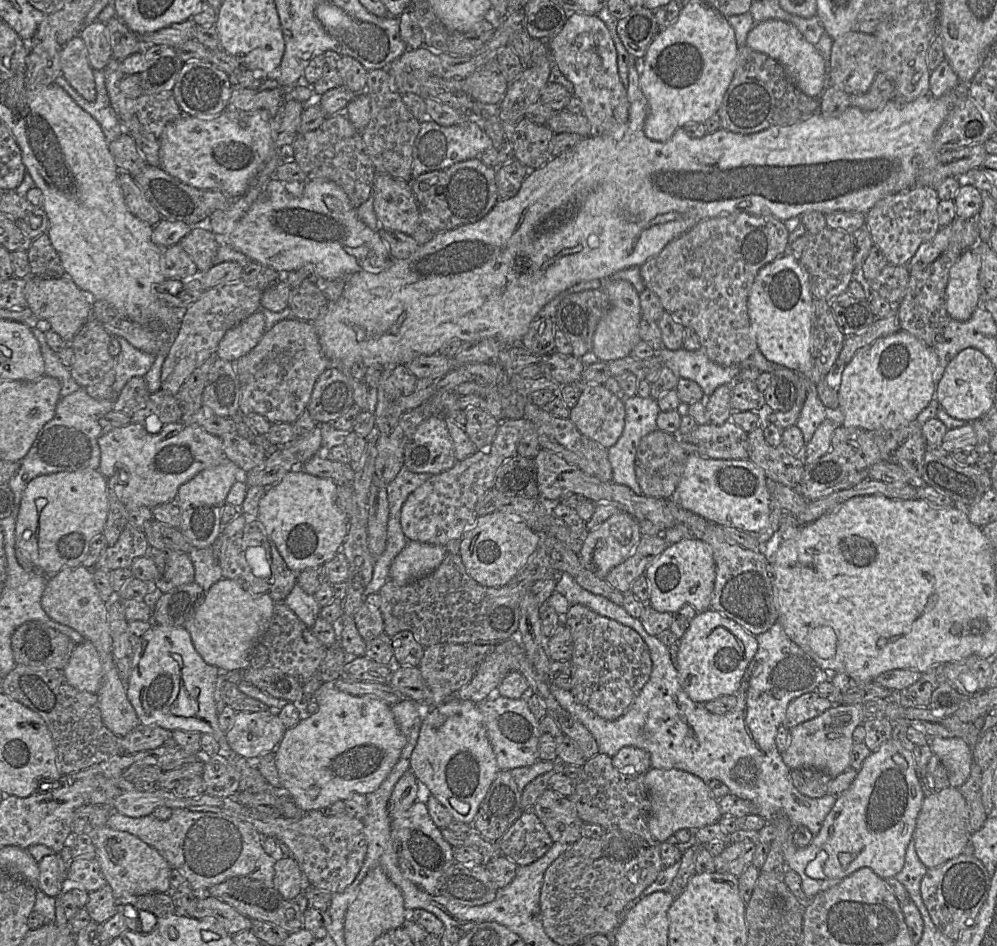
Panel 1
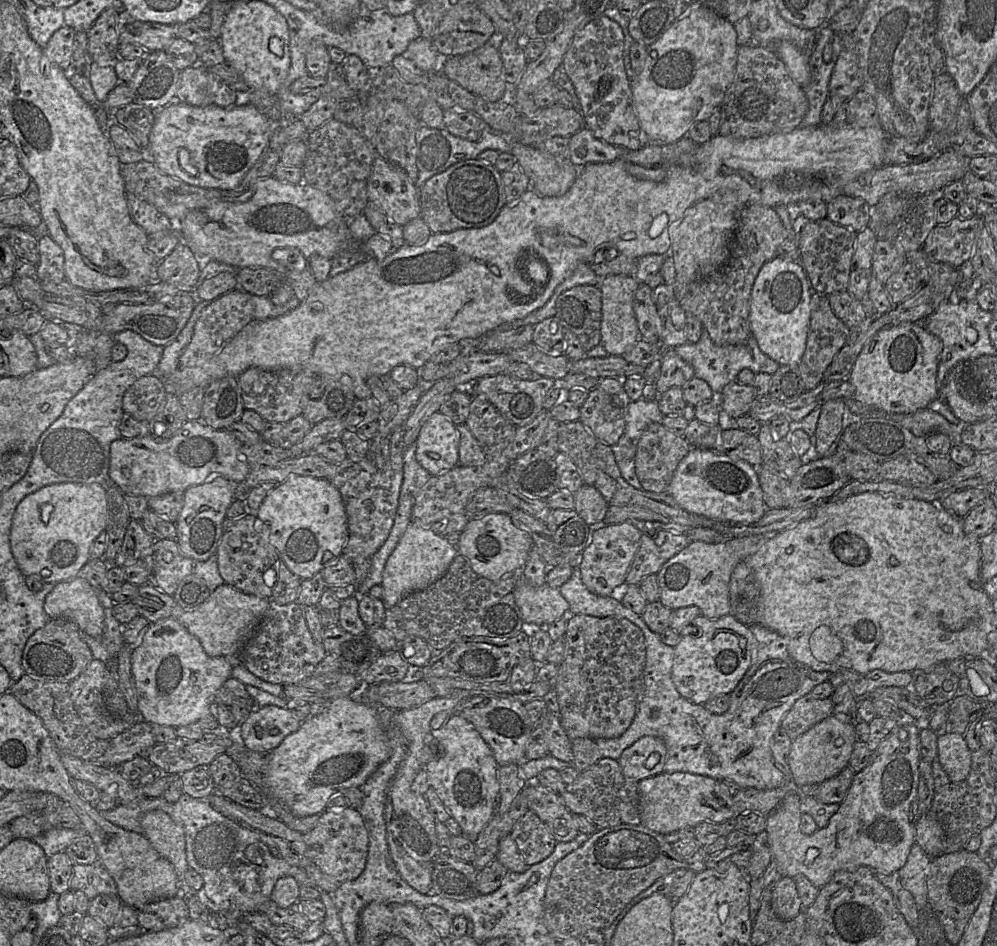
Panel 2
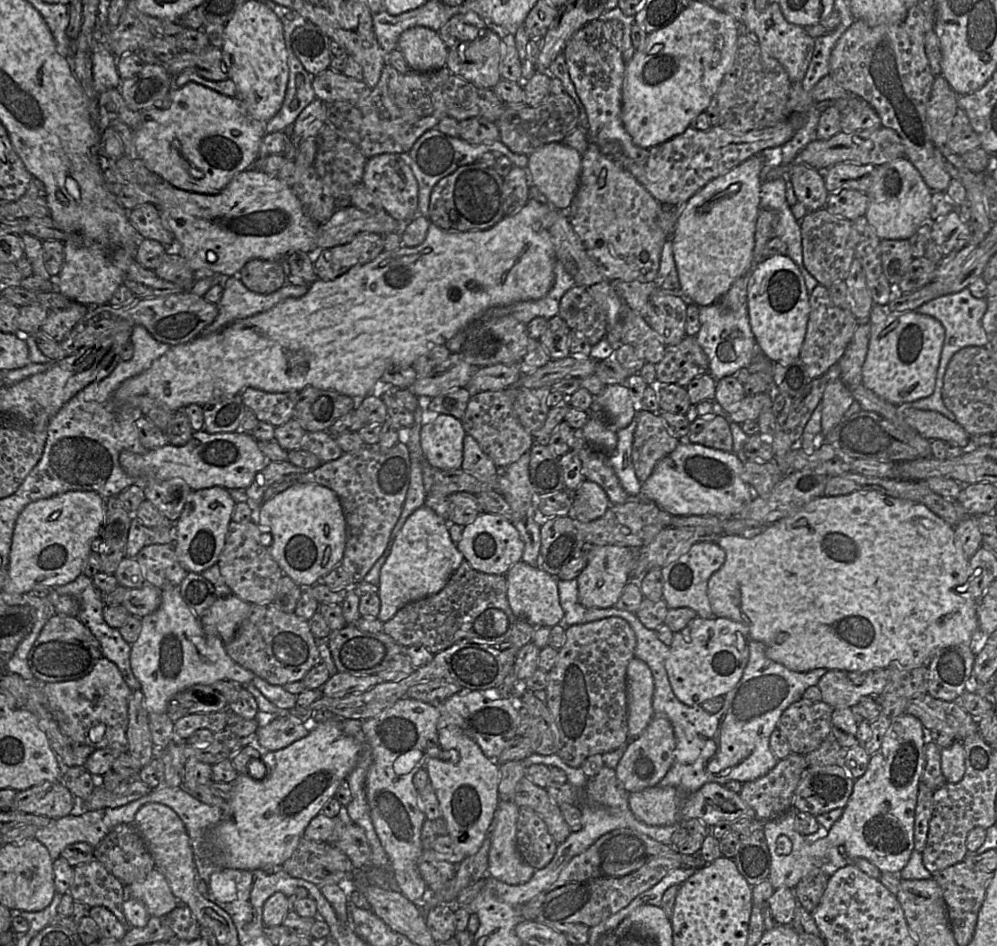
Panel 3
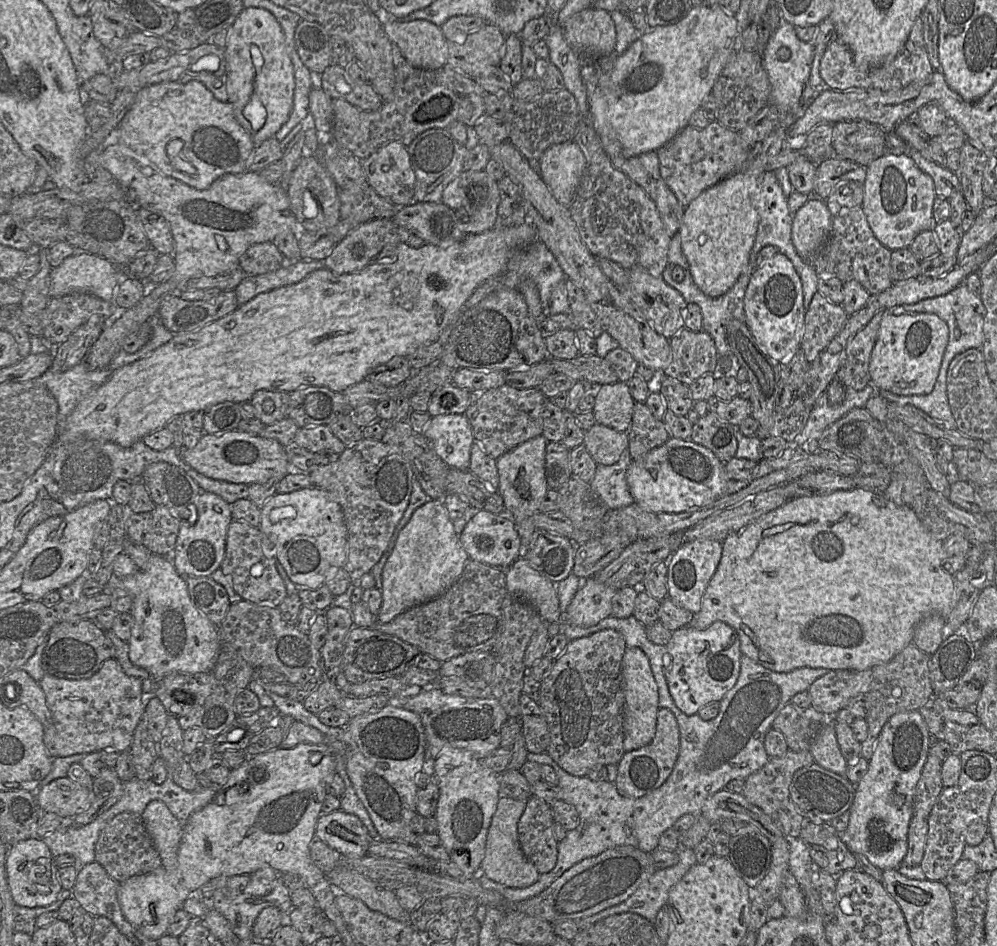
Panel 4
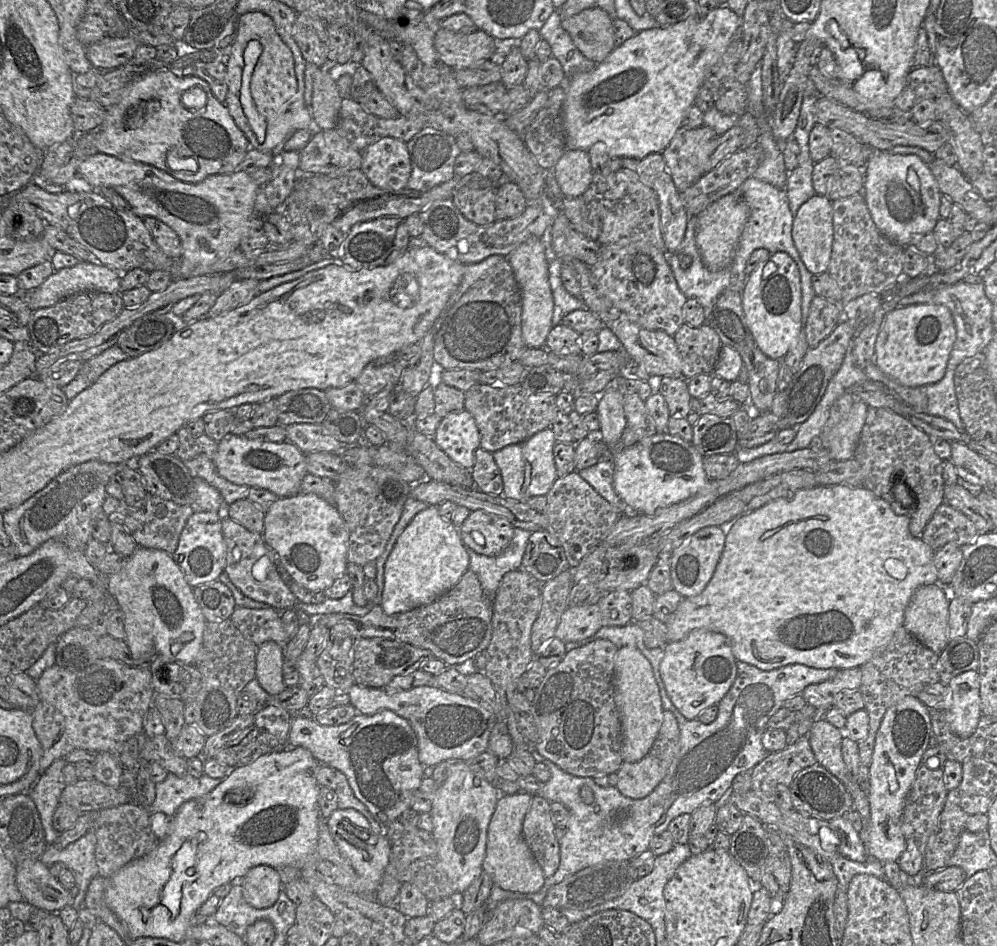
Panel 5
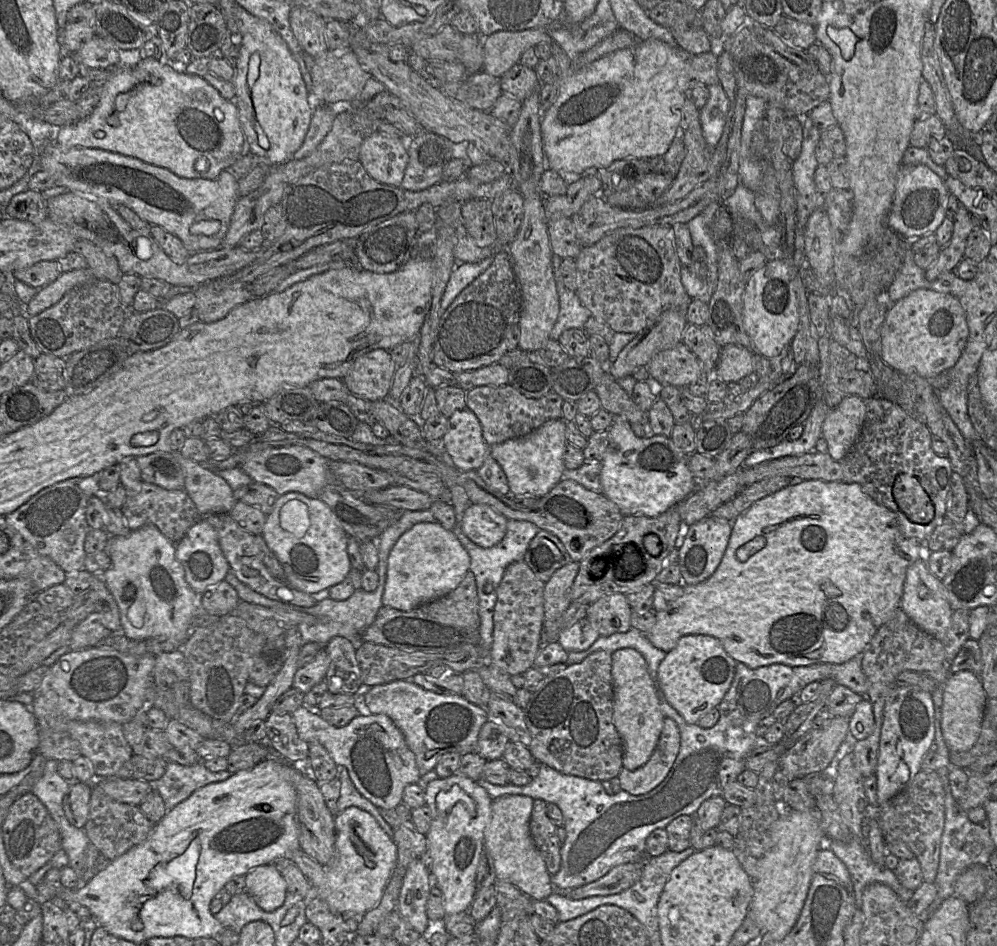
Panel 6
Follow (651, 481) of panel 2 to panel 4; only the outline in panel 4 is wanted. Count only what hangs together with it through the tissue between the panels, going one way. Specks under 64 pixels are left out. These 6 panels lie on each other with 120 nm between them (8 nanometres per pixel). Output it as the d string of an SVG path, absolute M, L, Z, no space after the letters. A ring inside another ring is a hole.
M635 402L627 433L629 453L633 461L663 445L671 437L664 421L655 418L645 402Z

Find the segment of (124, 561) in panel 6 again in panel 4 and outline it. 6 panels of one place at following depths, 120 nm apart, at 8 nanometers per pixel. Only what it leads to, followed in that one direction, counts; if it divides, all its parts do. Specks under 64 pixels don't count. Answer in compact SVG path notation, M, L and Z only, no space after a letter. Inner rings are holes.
M152 554L145 568L124 578L117 578L112 574L114 589L125 590L133 599L131 615L133 626L129 644L129 658L131 662L149 672L153 680L160 680L172 672L195 674L211 672L219 656L219 627L211 622L192 603L186 578L181 576L172 560L159 554Z

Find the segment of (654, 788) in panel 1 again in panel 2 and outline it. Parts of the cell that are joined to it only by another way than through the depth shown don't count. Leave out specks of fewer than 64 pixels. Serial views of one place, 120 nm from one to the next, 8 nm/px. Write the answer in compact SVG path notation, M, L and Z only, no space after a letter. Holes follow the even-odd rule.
M662 772L638 782L641 824L661 835L695 827L702 822L720 824L735 818L739 813L732 797L723 791L719 781L688 772Z

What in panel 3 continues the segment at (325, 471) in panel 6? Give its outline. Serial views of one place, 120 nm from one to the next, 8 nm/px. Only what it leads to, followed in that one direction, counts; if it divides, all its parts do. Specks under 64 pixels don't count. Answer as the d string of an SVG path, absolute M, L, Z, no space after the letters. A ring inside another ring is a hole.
M204 430L194 431L192 438L183 446L167 444L158 449L149 450L145 454L123 450L119 455L120 466L131 477L147 479L147 481L181 478L193 491L214 486L227 490L246 489L252 484L255 475L270 461L260 451L257 441L250 433L239 431L214 434Z

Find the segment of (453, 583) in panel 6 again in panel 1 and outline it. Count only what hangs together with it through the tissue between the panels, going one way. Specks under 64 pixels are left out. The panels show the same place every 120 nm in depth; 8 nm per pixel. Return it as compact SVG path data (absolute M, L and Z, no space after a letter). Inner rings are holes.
M408 541L393 560L389 578L403 586L432 573L447 555L445 546Z

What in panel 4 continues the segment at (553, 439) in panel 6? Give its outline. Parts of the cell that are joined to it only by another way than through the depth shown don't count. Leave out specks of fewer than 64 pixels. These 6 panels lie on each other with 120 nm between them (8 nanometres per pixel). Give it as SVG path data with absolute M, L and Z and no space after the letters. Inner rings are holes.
M538 435L496 459L499 475L498 492L504 500L505 511L513 520L520 536L520 557L525 557L536 530L533 516L539 512L539 505L549 490L545 476L545 452L549 441Z

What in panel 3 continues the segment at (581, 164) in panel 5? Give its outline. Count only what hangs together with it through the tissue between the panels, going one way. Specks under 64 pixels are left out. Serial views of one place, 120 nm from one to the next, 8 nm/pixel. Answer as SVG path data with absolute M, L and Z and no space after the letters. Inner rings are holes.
M562 142L543 145L528 156L527 172L530 184L535 187L547 202L559 210L568 210L579 184L582 155Z

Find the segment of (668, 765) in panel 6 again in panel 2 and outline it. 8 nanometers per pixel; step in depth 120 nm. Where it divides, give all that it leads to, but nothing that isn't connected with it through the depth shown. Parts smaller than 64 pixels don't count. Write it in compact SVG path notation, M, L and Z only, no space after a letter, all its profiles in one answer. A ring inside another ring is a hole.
M644 736L627 747L617 761L625 777L638 783L664 772L666 754L661 738Z

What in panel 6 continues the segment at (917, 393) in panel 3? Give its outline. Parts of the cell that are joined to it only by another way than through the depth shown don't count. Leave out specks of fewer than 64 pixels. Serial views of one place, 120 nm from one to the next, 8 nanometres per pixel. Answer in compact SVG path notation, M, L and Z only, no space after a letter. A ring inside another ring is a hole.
M917 289L888 310L881 329L882 358L896 372L932 380L950 370L958 361L968 334L965 312L957 298L932 290Z

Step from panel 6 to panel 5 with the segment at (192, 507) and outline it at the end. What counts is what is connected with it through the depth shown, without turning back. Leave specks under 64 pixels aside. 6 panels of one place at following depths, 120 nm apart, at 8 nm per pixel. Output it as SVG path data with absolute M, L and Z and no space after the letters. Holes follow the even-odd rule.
M147 492L146 503L143 507L131 508L128 506L124 525L139 547L160 549L172 554L178 546L187 520L194 512L191 505L178 505Z

